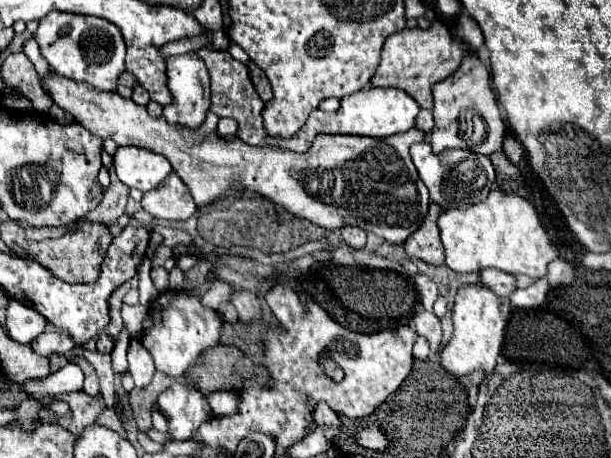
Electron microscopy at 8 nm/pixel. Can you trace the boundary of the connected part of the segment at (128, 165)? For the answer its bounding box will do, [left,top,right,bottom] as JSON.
[114,146,172,192]

